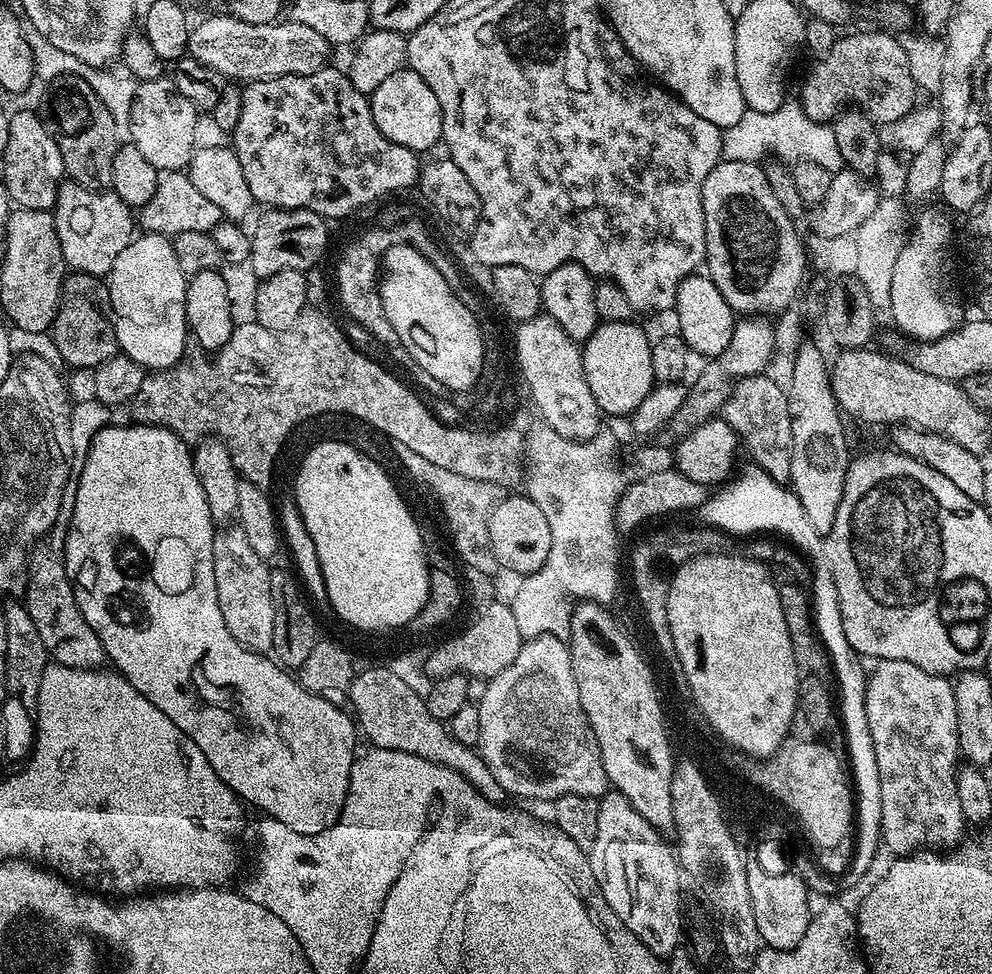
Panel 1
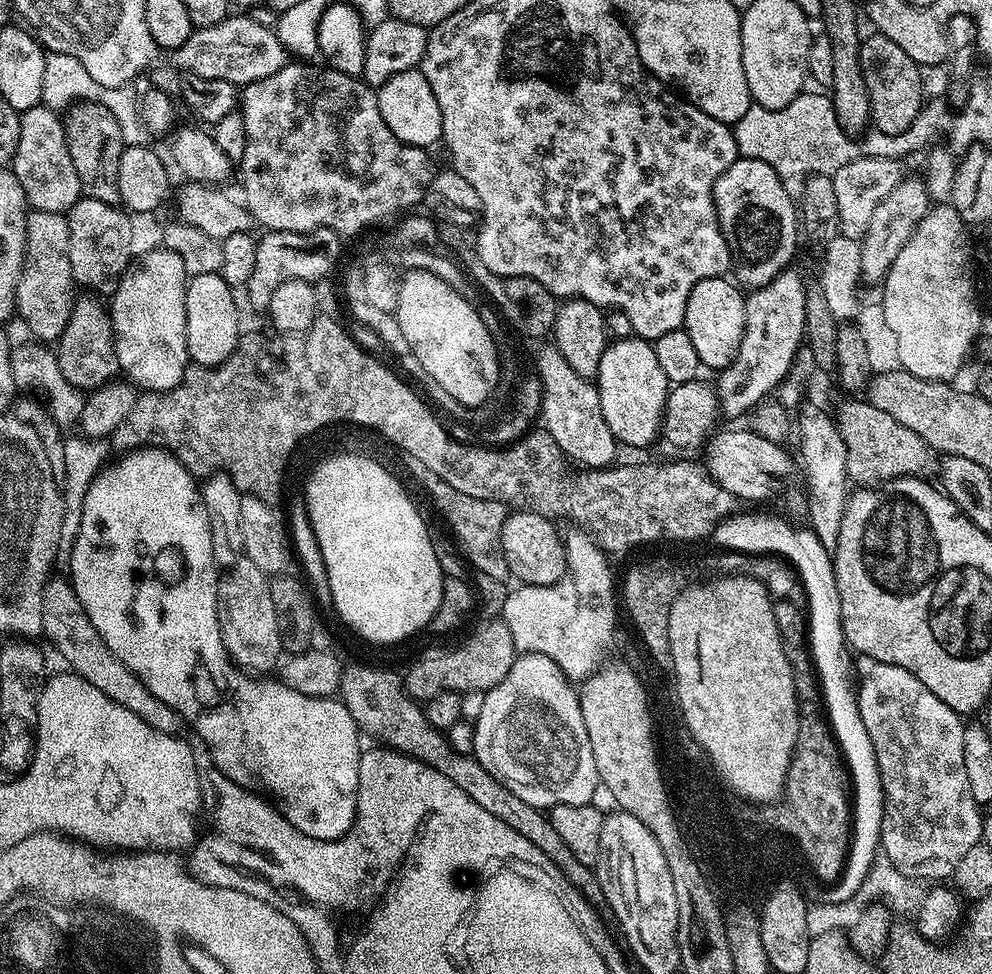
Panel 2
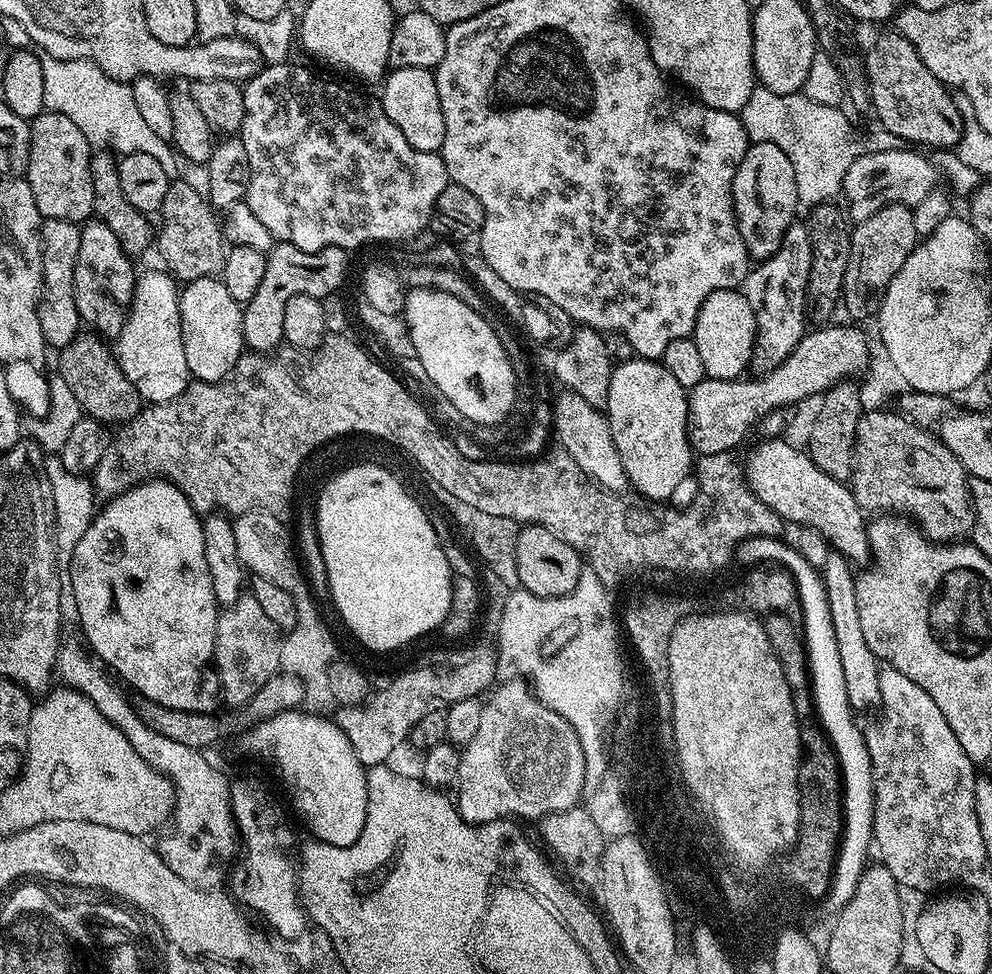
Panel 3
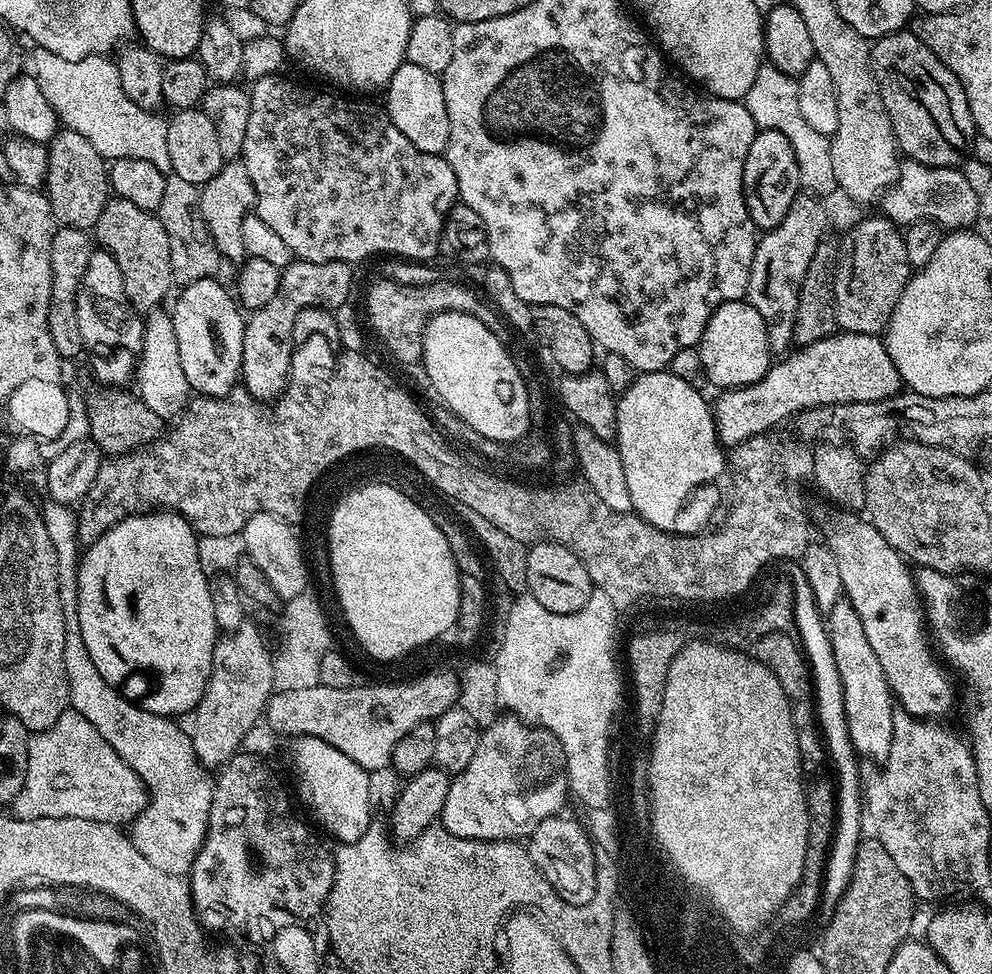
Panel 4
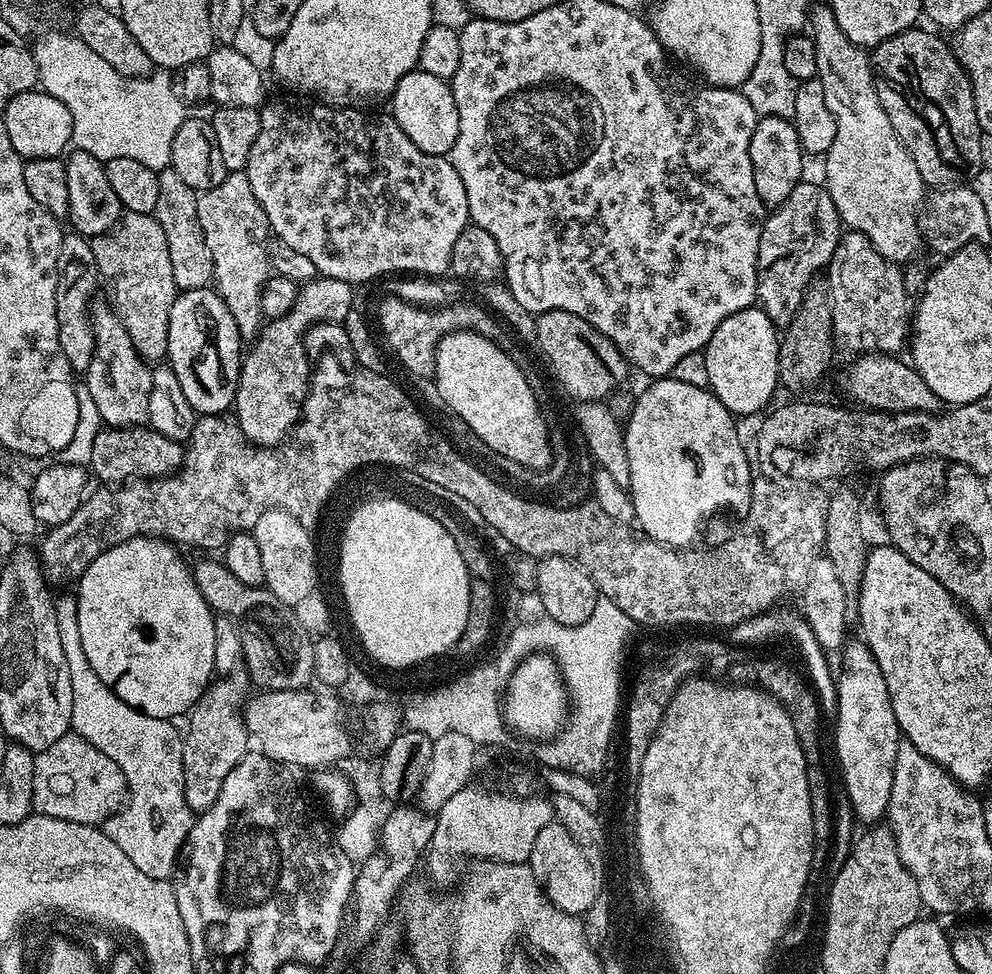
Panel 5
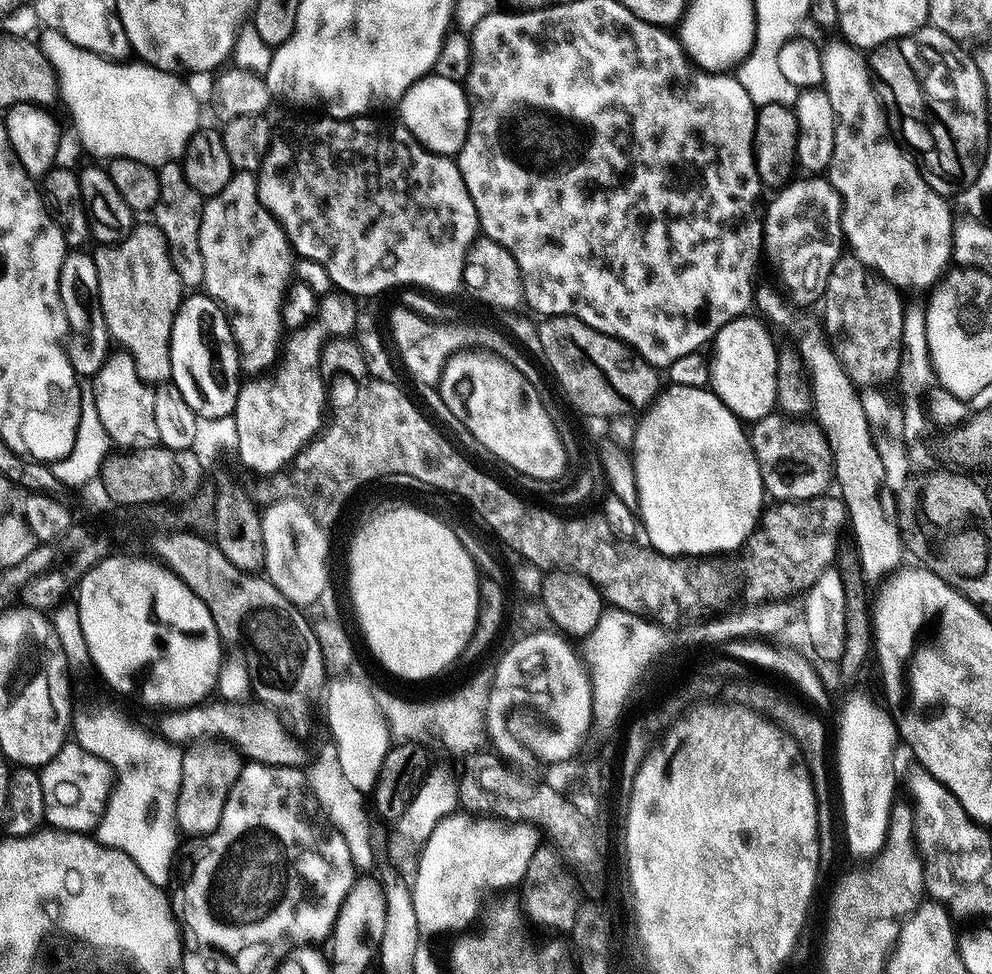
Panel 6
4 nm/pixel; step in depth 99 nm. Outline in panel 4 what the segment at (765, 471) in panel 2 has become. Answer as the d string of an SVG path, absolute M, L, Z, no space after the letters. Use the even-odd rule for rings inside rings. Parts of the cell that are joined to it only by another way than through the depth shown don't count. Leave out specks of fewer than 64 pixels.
M840 510L836 514L825 522L822 540L834 558L838 558L844 596L850 606L858 610L858 618L862 618L866 639L874 654L878 654L882 674L886 674L895 703L911 716L940 718L936 716L946 715L952 703L955 700L957 703L958 692L956 696L953 677L930 643L926 613L909 561L882 538L871 520L855 511Z

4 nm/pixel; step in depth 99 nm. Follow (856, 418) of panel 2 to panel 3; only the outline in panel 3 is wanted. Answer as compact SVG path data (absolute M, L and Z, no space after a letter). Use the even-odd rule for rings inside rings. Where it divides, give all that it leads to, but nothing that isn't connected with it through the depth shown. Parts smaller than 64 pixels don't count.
M883 408L865 411L858 422L855 438L855 468L850 487L858 506L868 514L899 514L911 518L921 532L933 542L960 542L971 533L976 522L972 495L968 489L969 476L958 458L939 437L922 428L899 412Z

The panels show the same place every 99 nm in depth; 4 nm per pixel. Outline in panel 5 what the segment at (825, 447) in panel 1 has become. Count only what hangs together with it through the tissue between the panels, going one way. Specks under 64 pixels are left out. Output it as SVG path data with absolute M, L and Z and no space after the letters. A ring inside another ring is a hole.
M849 639L838 653L840 676L836 680L836 760L844 775L844 792L848 795L853 817L864 826L872 826L885 819L890 790L894 786L894 762L898 758L898 746L902 739L900 727L894 718L894 706L890 706L890 694L886 690L886 678L878 670L878 662L863 639Z

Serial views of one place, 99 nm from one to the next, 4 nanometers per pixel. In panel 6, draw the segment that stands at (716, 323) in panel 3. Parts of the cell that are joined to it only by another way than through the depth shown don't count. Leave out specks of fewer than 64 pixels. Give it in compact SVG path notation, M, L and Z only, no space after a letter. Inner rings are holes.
M752 315L726 322L710 345L710 390L742 422L755 422L777 411L778 347L768 333L769 325Z

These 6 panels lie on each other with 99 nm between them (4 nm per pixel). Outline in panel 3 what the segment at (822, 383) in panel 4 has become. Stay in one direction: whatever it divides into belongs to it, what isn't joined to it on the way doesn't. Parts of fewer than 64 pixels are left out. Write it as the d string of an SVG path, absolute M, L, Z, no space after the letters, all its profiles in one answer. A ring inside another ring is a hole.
M836 324L831 326L820 326L815 330L809 331L800 339L798 346L774 370L763 373L760 380L748 380L741 378L738 380L710 380L704 379L698 382L688 392L688 440L692 443L693 453L700 456L709 456L710 454L722 454L723 452L732 452L748 436L751 428L755 429L759 425L763 416L770 414L772 410L778 410L779 407L790 407L799 403L810 395L825 393L835 384L841 384L843 380L852 380L869 369L869 337L864 337L856 328L851 328L848 324Z

